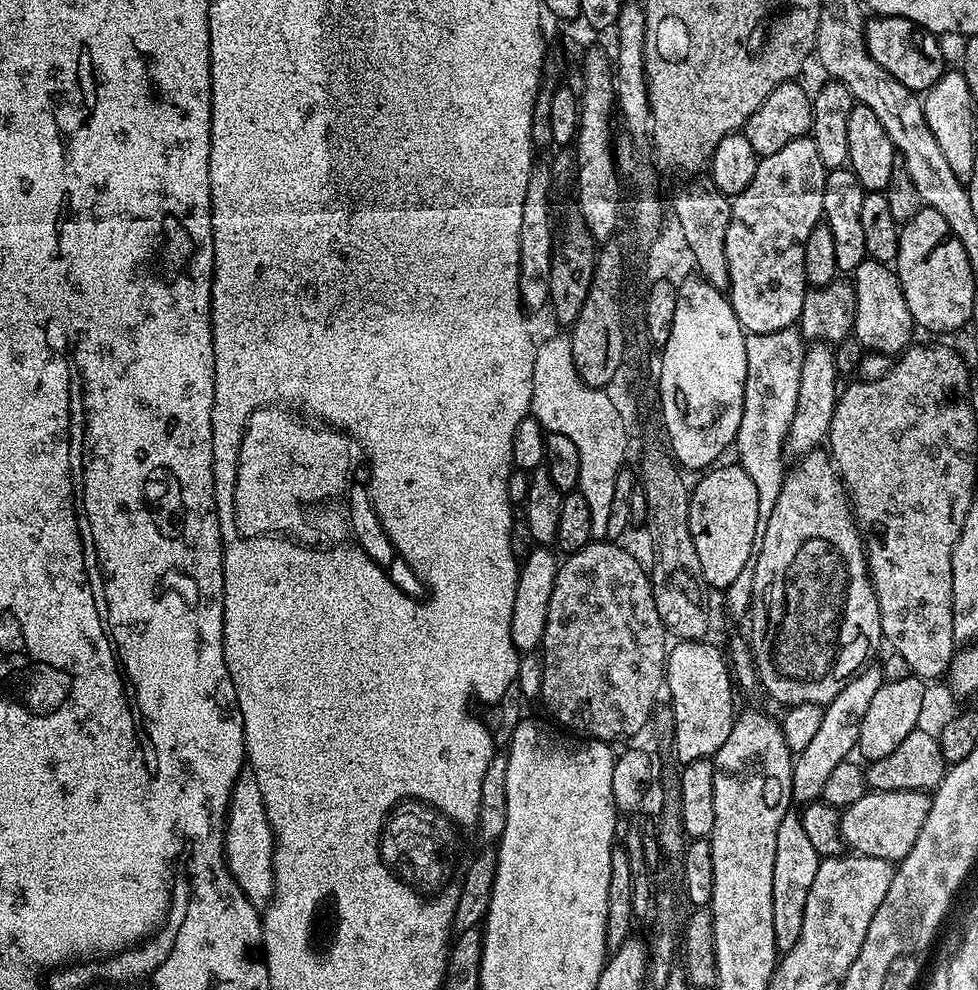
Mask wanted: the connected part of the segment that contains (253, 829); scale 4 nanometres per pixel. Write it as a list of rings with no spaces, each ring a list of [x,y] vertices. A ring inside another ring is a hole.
[[[245,770],[238,774],[228,803],[228,819],[224,825],[224,859],[228,861],[230,874],[238,882],[242,894],[246,894],[258,910],[266,909],[274,894],[275,854],[276,836],[266,818],[262,786],[258,786],[255,772]]]

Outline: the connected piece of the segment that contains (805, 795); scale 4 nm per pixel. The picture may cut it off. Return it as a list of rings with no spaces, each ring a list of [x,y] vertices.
[[[872,662],[856,676],[829,704],[823,705],[822,723],[811,740],[810,746],[802,750],[795,757],[792,765],[792,798],[797,805],[803,806],[819,801],[824,795],[824,787],[830,779],[834,766],[838,766],[843,760],[849,759],[857,751],[858,730],[862,730],[862,717],[865,716],[874,694],[885,683],[884,669],[879,663]]]

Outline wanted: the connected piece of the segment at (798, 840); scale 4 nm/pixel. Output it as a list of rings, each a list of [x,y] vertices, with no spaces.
[[[787,812],[782,818],[782,826],[778,826],[778,842],[774,842],[774,946],[777,953],[786,954],[794,950],[794,946],[798,946],[798,938],[802,938],[806,897],[810,894],[814,874],[818,874],[821,859],[806,830],[802,830],[800,812]]]

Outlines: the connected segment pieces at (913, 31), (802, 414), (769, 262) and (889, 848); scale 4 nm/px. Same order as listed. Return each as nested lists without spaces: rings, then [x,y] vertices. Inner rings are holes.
[[[876,16],[864,26],[864,41],[870,58],[874,58],[874,62],[886,70],[886,74],[894,74],[902,86],[917,94],[927,92],[945,74],[944,52],[936,40],[939,40],[937,33],[928,32],[906,18],[897,16]]]
[[[812,342],[804,349],[802,358],[802,378],[798,378],[798,406],[794,406],[794,418],[788,431],[787,451],[803,458],[809,452],[819,449],[828,439],[830,418],[838,395],[836,388],[838,373],[836,354],[833,345],[828,342]]]
[[[811,135],[799,136],[794,142],[786,142],[782,150],[760,157],[750,186],[746,186],[746,190],[732,200],[730,226],[726,230],[726,258],[730,266],[726,295],[745,333],[770,334],[774,330],[791,328],[799,321],[806,291],[806,238],[810,238],[810,230],[821,223],[824,215],[822,194],[825,175],[824,163],[822,158],[818,158],[818,146]]]
[[[898,790],[897,792],[865,792],[858,802],[847,805],[840,814],[840,833],[845,845],[855,855],[882,858],[899,862],[914,846],[918,834],[922,830],[922,822],[926,822],[926,814],[930,814],[932,797],[927,792],[914,790]]]

